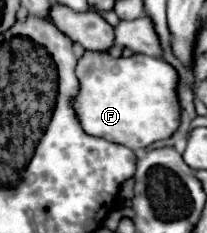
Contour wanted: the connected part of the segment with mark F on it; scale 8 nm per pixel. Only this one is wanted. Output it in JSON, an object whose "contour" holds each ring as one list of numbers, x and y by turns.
{"contour":[[86,52,76,66,80,80,80,94,74,100,76,114,82,128,90,136,100,136,110,142,122,144,130,150,140,150,156,140,170,138,180,126,180,102,178,102,178,72,164,60,146,54,132,54,128,58,112,58,108,52]]}

